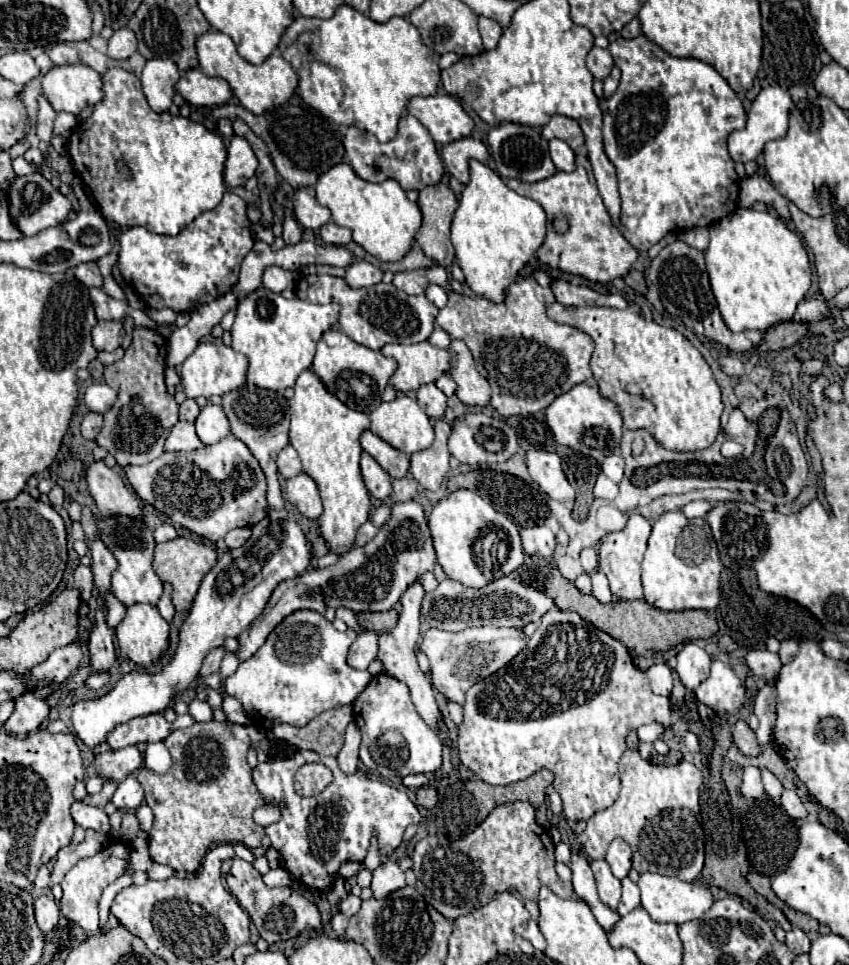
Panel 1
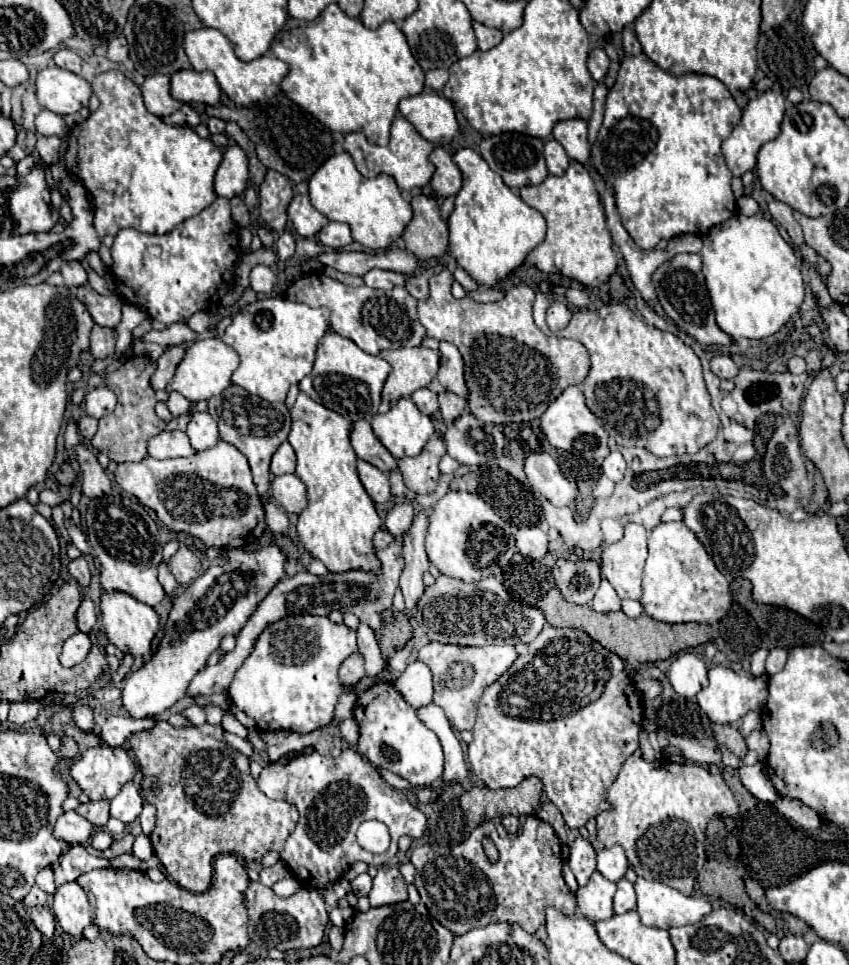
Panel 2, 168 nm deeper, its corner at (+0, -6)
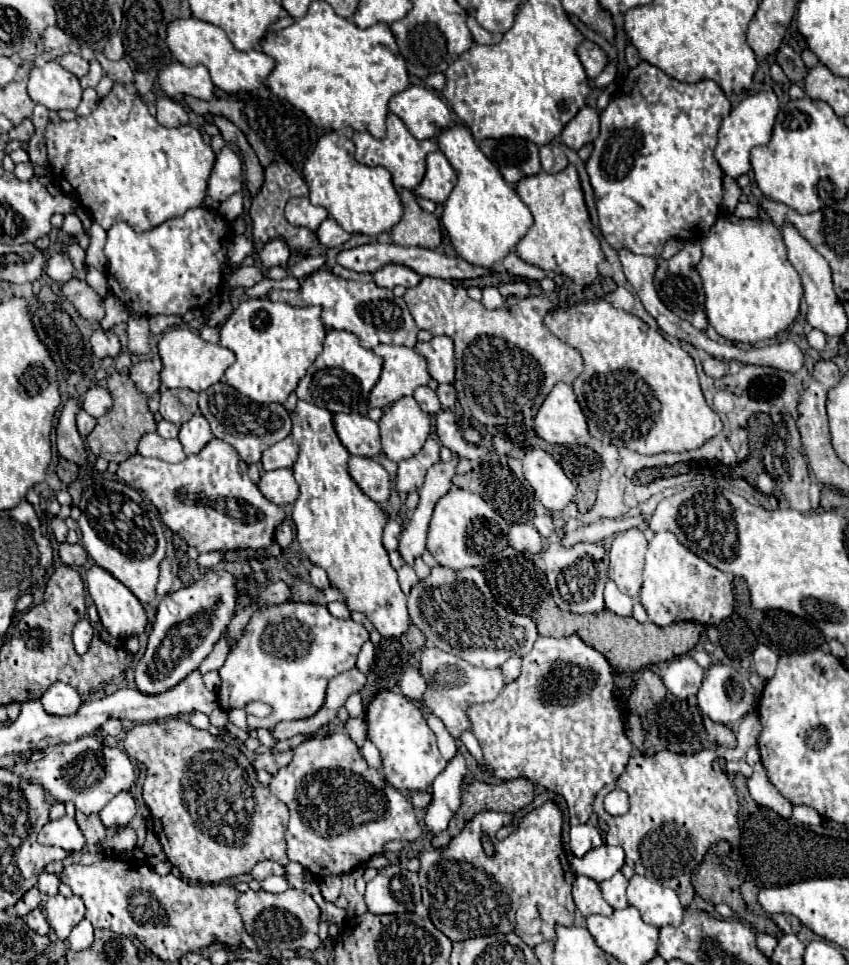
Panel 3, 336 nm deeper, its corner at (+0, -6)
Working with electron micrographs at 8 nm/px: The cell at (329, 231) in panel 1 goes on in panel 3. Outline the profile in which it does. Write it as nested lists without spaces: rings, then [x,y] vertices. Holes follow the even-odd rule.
[[[326,218],[326,220],[320,224],[316,236],[318,236],[318,240],[320,240],[326,248],[342,246],[342,244],[350,238],[350,234],[344,232],[344,230],[342,230],[342,228],[332,220],[332,218]]]

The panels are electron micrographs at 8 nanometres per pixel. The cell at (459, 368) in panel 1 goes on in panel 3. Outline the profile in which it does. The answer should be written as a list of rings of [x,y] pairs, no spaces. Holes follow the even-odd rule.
[[[432,336],[428,342],[418,342],[416,352],[428,362],[428,372],[434,380],[454,382],[454,344],[448,336]]]

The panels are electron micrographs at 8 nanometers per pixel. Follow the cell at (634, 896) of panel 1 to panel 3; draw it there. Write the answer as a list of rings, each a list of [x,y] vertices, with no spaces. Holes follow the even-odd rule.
[[[616,872],[612,878],[608,878],[604,882],[598,882],[604,900],[612,908],[626,908],[628,906],[628,900],[626,900],[626,884],[628,884],[628,880],[622,876],[622,872]]]

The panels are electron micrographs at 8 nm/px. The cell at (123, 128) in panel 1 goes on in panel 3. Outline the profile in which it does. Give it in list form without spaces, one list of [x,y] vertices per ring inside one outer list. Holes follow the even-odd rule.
[[[114,84],[112,92],[98,102],[90,116],[76,116],[74,120],[60,122],[50,120],[44,128],[44,138],[52,176],[56,178],[60,190],[84,206],[104,230],[124,220],[136,232],[146,232],[170,218],[182,216],[190,208],[202,206],[208,176],[214,166],[214,152],[208,144],[204,144],[200,132],[194,126],[160,126],[136,90],[122,84]]]

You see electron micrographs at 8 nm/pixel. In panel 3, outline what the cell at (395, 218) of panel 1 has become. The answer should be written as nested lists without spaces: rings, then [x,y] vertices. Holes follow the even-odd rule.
[[[328,132],[318,138],[318,144],[314,152],[308,156],[304,164],[304,178],[310,188],[310,202],[316,206],[322,206],[328,210],[328,214],[350,234],[368,234],[368,236],[378,236],[380,232],[388,232],[398,220],[402,218],[402,202],[400,196],[392,184],[392,176],[386,168],[376,166],[364,166],[356,162],[354,158],[354,142],[350,134],[346,132]]]

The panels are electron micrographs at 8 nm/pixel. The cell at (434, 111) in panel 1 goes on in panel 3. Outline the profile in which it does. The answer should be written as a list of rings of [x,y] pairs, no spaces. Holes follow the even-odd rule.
[[[408,86],[406,90],[398,92],[396,96],[390,98],[388,110],[392,114],[396,114],[406,124],[410,134],[414,138],[418,138],[418,140],[434,138],[442,128],[450,126],[450,110],[448,110],[448,106],[442,102],[442,98],[436,92],[426,90],[424,86]]]

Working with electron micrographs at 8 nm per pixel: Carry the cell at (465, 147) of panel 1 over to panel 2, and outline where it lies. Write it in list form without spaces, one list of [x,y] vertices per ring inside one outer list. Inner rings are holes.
[[[438,146],[434,148],[434,152],[430,154],[430,162],[436,166],[436,172],[434,172],[434,178],[430,182],[432,190],[446,198],[446,196],[454,196],[460,188],[462,188],[462,172],[460,168],[454,164],[452,160],[452,154]]]

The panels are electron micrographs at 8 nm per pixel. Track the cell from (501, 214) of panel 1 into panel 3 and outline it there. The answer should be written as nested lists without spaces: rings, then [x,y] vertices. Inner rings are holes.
[[[462,124],[450,126],[446,130],[440,130],[436,140],[458,176],[458,182],[444,204],[442,224],[448,230],[458,256],[474,266],[490,268],[500,262],[530,230],[532,214],[528,206],[518,198],[514,188],[504,182],[498,168],[482,154],[472,138],[470,128]]]

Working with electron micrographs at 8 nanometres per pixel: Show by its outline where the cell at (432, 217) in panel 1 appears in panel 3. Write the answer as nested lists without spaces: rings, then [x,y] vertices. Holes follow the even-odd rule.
[[[400,190],[400,198],[404,202],[404,216],[390,230],[392,244],[406,248],[420,246],[434,250],[442,240],[438,218],[430,212],[424,212],[410,190]]]

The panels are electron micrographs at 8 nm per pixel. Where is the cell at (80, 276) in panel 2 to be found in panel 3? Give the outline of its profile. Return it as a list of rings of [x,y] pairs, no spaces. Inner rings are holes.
[[[52,252],[46,260],[46,274],[54,282],[66,282],[70,276],[74,276],[74,266],[64,252]]]

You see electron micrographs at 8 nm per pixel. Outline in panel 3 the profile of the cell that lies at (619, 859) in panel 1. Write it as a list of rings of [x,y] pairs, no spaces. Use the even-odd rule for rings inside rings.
[[[608,844],[590,850],[582,858],[578,856],[570,858],[570,866],[576,874],[584,874],[596,882],[614,876],[614,872],[618,872],[622,864],[624,864],[624,850],[620,846],[608,846]]]

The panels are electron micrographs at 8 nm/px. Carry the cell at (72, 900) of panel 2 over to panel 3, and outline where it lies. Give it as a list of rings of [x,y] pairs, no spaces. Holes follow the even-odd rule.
[[[56,894],[44,904],[44,914],[56,936],[68,936],[72,928],[84,918],[84,910],[86,908],[78,896],[64,898],[62,894]]]

